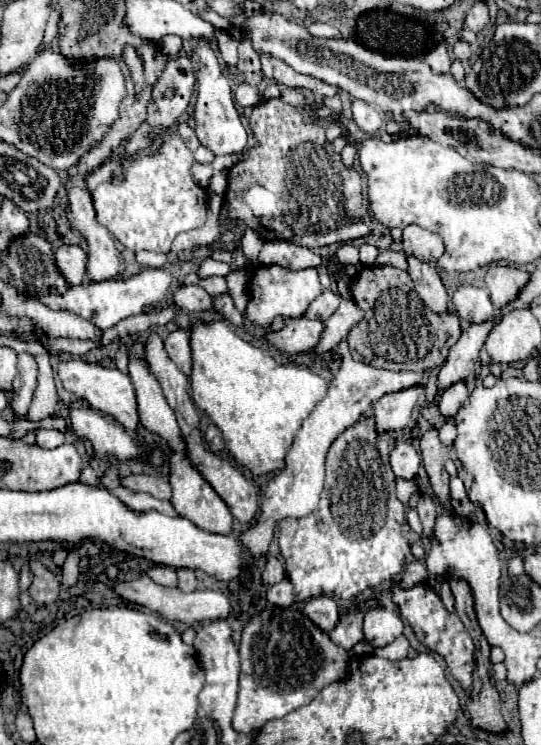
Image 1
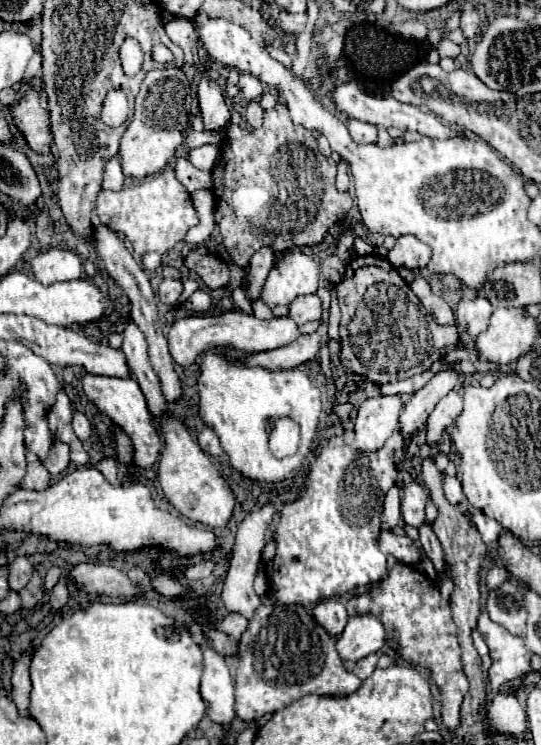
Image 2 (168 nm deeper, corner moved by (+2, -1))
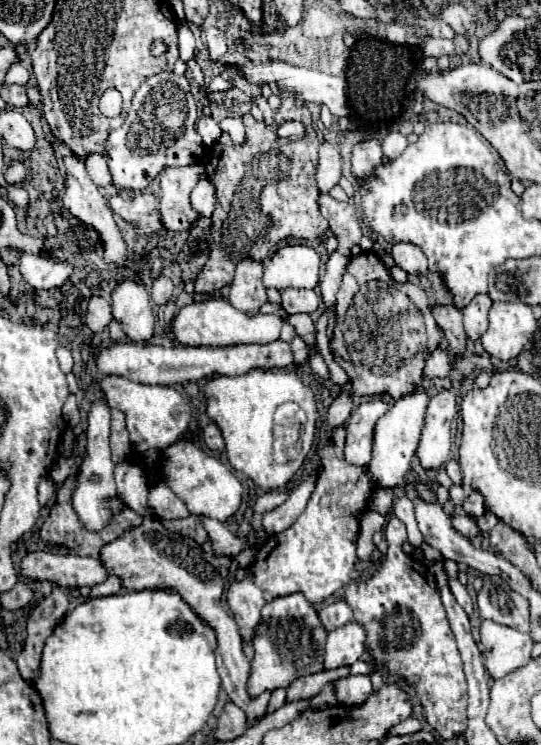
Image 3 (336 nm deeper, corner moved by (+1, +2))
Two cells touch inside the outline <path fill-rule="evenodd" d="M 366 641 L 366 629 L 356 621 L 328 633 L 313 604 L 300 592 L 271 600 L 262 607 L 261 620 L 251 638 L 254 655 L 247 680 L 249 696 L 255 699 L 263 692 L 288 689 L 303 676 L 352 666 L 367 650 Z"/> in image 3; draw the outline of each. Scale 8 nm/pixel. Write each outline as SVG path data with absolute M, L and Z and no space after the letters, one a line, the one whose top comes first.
M300 592L266 603L262 607L261 620L251 638L254 655L251 658L251 670L247 680L250 698L255 699L263 692L288 689L298 678L325 672L323 657L328 634L313 604Z
M348 622L328 634L323 664L326 670L352 666L367 650L367 633L362 624Z

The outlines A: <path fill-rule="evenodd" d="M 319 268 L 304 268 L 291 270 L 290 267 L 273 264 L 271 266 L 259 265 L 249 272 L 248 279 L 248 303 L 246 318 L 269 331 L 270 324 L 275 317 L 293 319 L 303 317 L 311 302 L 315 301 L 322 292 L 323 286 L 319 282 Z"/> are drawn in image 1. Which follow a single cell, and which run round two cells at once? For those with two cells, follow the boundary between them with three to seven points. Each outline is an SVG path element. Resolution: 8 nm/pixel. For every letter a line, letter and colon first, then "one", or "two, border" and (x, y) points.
A: one

